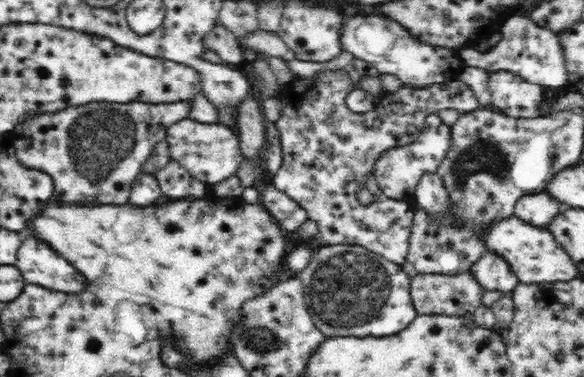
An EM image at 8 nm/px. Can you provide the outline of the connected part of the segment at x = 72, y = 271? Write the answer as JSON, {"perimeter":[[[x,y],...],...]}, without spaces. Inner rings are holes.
{"perimeter":[[[24,235],[17,254],[16,266],[26,283],[40,284],[65,294],[80,294],[90,286],[84,273],[50,246],[40,244],[40,239]]]}

